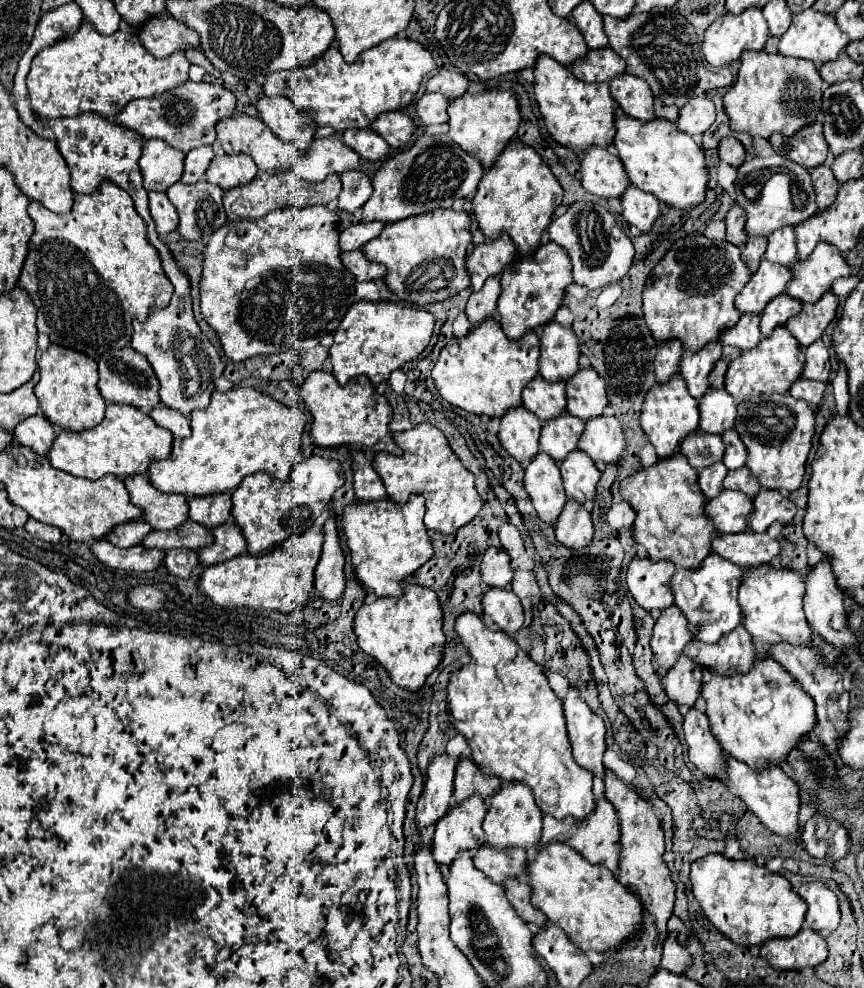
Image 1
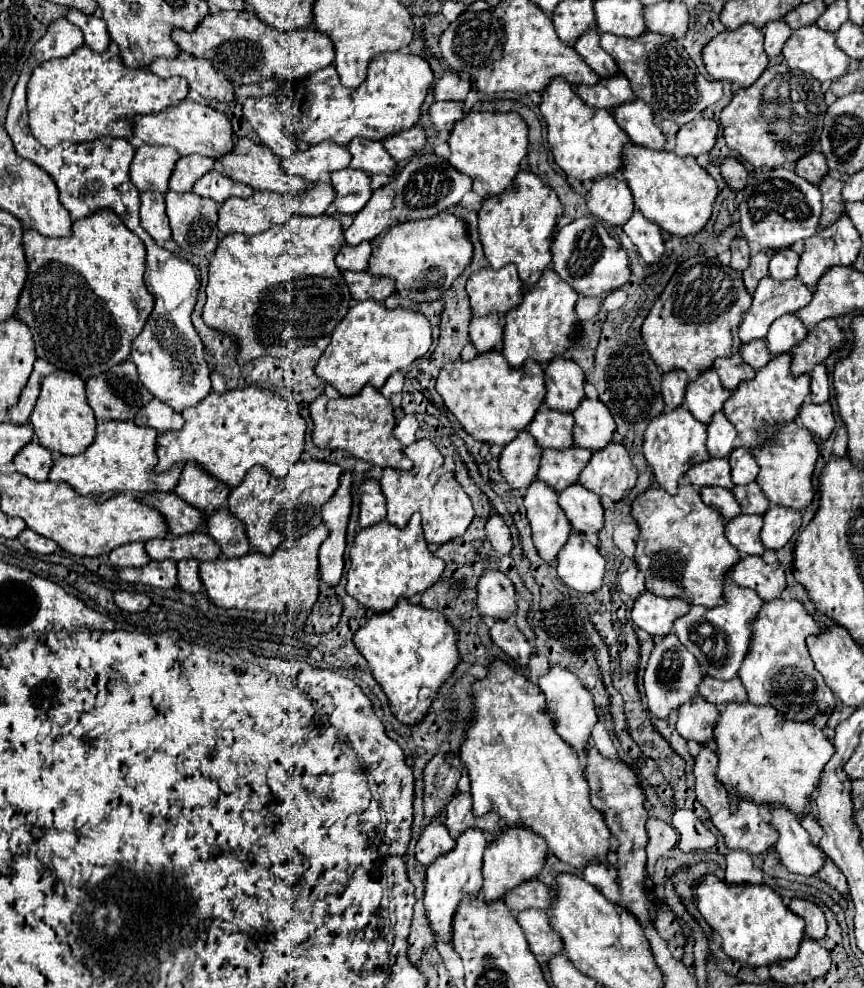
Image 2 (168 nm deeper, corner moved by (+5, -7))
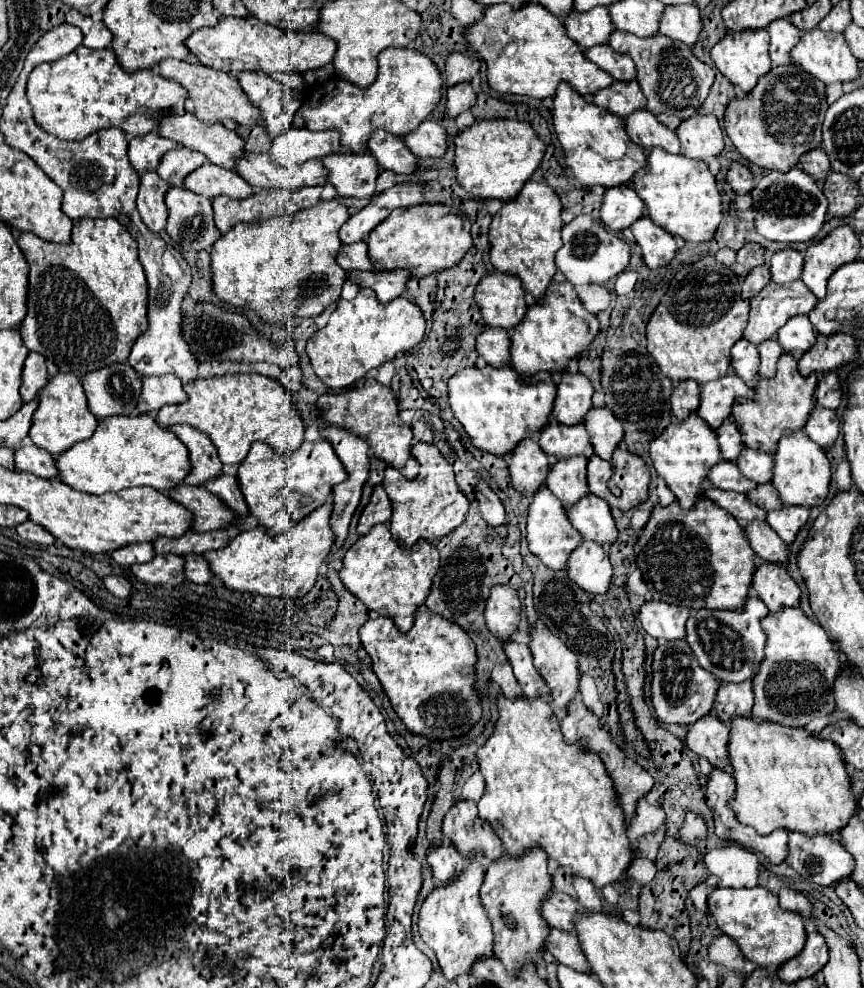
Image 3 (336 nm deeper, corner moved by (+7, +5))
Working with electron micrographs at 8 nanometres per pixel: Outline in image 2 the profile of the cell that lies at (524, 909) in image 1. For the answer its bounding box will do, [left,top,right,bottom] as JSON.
[516,909,562,961]

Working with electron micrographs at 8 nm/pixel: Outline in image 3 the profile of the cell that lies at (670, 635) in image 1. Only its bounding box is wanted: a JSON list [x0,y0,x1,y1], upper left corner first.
[650,639,720,725]

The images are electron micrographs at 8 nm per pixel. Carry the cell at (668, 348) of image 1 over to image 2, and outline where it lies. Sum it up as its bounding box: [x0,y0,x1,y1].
[662,371,688,411]

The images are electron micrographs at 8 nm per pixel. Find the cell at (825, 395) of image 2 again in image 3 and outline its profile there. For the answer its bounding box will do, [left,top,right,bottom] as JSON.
[816,371,842,409]

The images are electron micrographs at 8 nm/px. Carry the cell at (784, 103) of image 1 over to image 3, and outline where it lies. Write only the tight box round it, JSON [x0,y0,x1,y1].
[724,63,828,171]

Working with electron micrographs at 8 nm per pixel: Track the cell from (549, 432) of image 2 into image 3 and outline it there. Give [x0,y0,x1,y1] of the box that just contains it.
[538,423,594,459]

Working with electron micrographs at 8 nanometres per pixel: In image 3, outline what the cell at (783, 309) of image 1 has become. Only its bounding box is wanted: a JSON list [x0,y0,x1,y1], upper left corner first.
[778,315,816,351]

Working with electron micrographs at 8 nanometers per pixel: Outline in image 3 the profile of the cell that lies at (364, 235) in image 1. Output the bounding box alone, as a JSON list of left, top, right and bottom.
[336,241,372,271]

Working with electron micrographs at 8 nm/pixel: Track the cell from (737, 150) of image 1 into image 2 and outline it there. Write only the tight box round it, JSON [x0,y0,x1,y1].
[720,159,748,191]

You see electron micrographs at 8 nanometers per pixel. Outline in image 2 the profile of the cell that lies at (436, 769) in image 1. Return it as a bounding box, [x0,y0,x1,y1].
[416,817,454,867]

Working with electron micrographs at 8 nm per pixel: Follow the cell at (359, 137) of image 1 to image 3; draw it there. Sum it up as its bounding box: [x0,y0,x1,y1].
[368,129,418,175]

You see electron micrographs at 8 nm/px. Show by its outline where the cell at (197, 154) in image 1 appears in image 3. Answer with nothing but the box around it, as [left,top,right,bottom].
[156,147,208,187]

